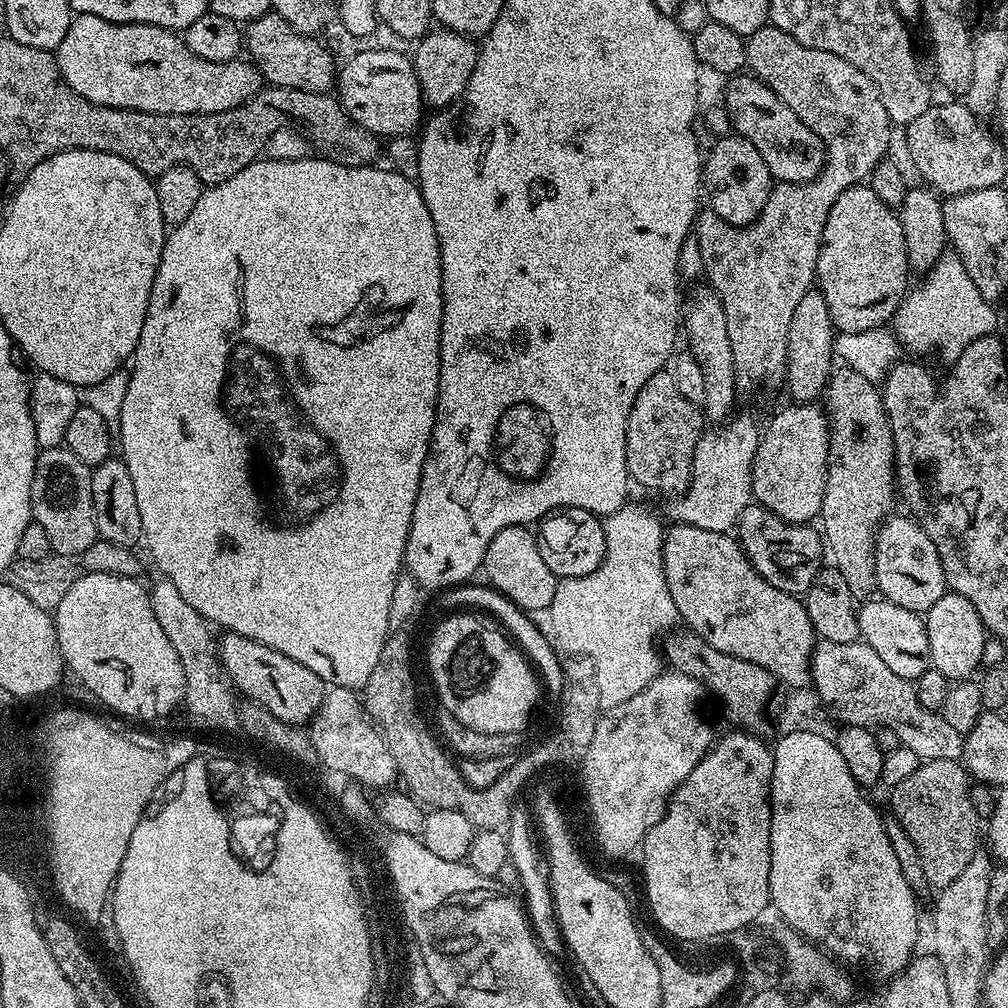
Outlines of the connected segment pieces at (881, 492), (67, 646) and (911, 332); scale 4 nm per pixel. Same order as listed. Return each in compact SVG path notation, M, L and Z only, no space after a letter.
M840 366L833 371L828 377L828 387L824 390L823 399L828 400L827 407L830 409L830 439L828 441L828 473L826 474L826 486L824 487L824 497L822 498L822 506L820 507L819 519L824 520L824 528L822 527L822 539L826 545L827 551L830 553L831 563L842 574L842 578L846 578L846 583L850 586L850 594L855 596L857 601L863 602L877 591L876 587L876 536L879 535L881 528L884 527L886 521L893 515L892 503L897 503L898 489L896 486L896 451L894 450L894 438L890 430L890 422L888 415L884 409L884 397L881 389L875 383L868 381L866 378L858 374L858 371L852 370L845 366Z
M84 572L77 575L74 586L66 590L66 598L62 598L54 610L56 637L67 671L71 675L73 672L106 707L132 720L160 720L181 707L184 675L182 662L178 662L178 654L174 654L166 630L162 630L158 618L154 618L151 595L140 582L131 576L114 574Z
M948 250L940 256L934 267L930 268L923 277L924 282L916 287L911 287L905 293L904 299L892 319L892 331L903 347L910 353L930 354L936 352L946 361L953 364L972 344L980 337L993 335L997 329L998 318L991 301L982 298L981 291L974 285L974 280L966 273L965 264L956 253Z

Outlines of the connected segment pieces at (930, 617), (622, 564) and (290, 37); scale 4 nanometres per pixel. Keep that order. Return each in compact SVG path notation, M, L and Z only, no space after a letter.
M951 590L945 591L934 606L924 616L926 634L930 638L930 658L932 667L942 670L949 682L967 680L973 675L975 668L981 667L980 659L986 639L986 629L982 618L978 618L978 610L962 598L962 594Z
M624 505L612 516L603 519L604 556L598 568L578 578L561 577L556 584L554 601L550 606L528 614L529 620L546 638L559 659L560 669L565 672L571 660L588 660L592 664L596 682L596 711L609 712L622 702L629 701L640 693L662 672L662 656L659 647L654 647L658 637L669 631L679 621L677 606L666 585L664 562L664 526L646 508Z
M270 10L247 25L246 52L269 85L331 93L338 80L338 64L316 39L312 34L295 32L277 12Z

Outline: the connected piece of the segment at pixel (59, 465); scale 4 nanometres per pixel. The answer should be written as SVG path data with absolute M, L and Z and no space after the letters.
M66 447L40 448L36 454L34 482L30 486L32 519L46 530L57 556L78 558L98 538L94 518L94 498L90 490L92 473L87 464Z

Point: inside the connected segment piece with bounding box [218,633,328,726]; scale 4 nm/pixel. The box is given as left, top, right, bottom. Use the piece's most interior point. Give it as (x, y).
(293, 693)

